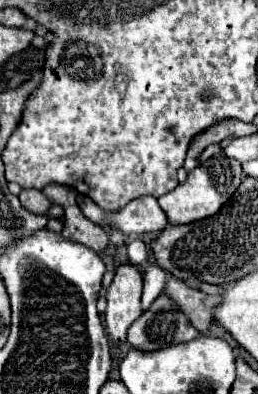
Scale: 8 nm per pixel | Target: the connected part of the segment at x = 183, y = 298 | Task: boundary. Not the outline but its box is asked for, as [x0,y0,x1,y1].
[165,278,219,332]

